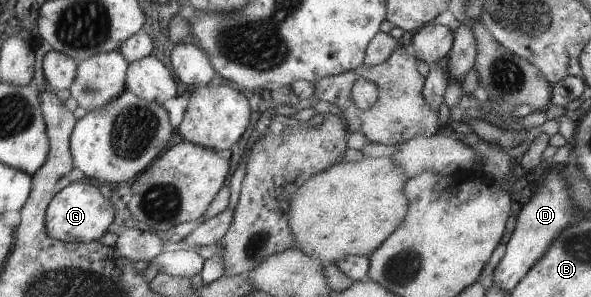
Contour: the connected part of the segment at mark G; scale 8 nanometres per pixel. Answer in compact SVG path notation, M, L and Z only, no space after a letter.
M89 182L72 183L65 190L61 190L49 204L49 236L53 236L55 240L92 243L109 230L113 220L115 220L115 208L106 188L99 188Z

